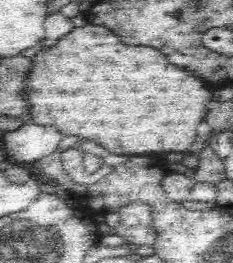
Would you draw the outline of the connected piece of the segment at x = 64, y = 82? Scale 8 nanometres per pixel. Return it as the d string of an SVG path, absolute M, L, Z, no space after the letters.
M88 23L83 27L73 27L72 31L66 37L62 37L54 47L39 51L36 57L32 56L31 61L32 67L30 67L30 73L27 73L28 79L25 81L25 101L29 105L29 119L31 119L31 122L38 125L54 125L62 135L76 135L76 137L94 141L94 143L102 145L104 149L108 149L114 155L144 155L144 153L162 153L162 151L184 152L186 149L190 149L190 145L194 143L194 137L196 137L196 127L199 123L205 121L205 117L214 101L212 89L207 84L202 83L200 77L196 77L192 73L186 73L176 65L170 65L168 59L152 47L124 45L118 39L118 36L114 35L114 32L101 25Z

